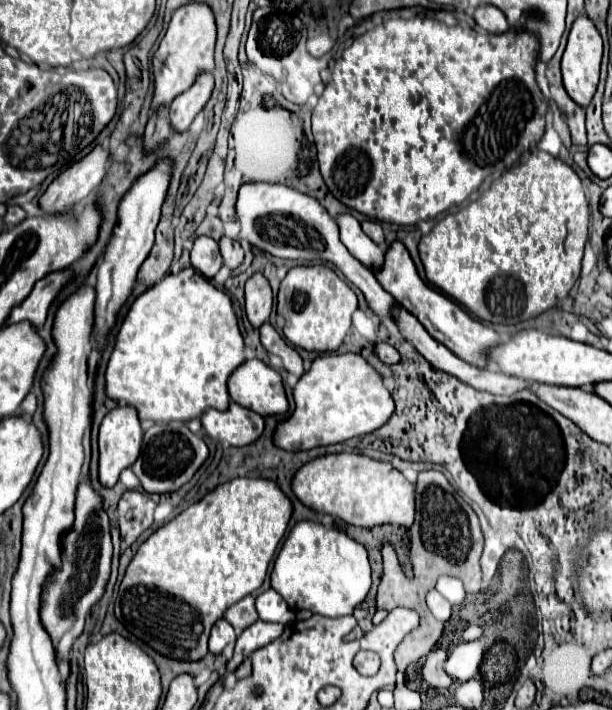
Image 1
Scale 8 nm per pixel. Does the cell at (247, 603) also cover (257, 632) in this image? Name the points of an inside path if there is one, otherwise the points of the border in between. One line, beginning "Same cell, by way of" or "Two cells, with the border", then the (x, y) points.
Two cells, with the border (240, 631), (243, 631), (246, 627), (249, 627), (250, 625), (252, 625), (252, 623), (255, 623), (257, 621), (257, 618)

